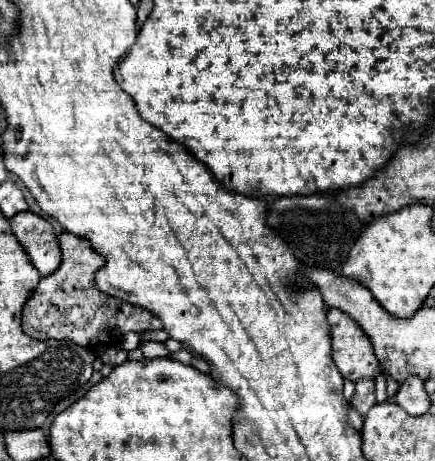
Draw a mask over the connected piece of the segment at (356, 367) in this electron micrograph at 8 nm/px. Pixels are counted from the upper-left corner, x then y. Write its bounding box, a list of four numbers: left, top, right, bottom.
[327,308,381,382]

